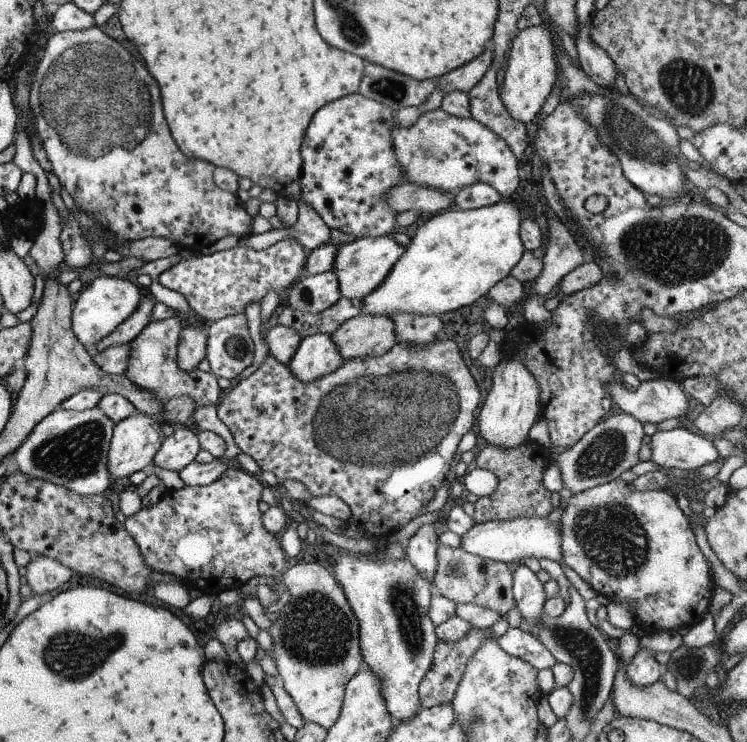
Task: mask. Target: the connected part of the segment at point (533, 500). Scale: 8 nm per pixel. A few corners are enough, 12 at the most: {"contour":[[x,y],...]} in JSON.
{"contour":[[527,442],[482,445],[474,462],[496,476],[473,503],[474,523],[545,517],[548,463]]}

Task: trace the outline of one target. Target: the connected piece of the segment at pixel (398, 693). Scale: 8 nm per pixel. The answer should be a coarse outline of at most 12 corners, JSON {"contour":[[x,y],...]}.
{"contour":[[406,556],[331,573],[392,724],[421,709],[433,584]]}

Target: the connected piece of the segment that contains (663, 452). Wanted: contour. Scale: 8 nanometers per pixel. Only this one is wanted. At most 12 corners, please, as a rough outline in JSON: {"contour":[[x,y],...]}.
{"contour":[[679,427],[653,433],[650,460],[697,469],[719,457],[711,441]]}

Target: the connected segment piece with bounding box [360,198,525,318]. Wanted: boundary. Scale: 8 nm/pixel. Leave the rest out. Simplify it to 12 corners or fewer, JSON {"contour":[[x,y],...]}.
{"contour":[[525,212],[435,213],[361,315],[445,314],[510,274]]}

